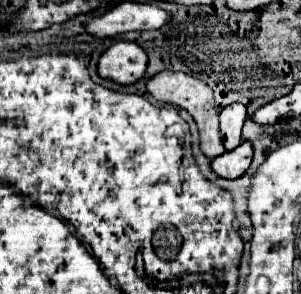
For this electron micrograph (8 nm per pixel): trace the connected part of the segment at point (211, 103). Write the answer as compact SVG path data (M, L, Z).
M161 71L157 73L155 77L151 77L147 81L147 91L159 101L159 103L169 103L169 105L177 105L181 109L185 109L193 119L195 123L199 125L199 135L201 135L201 149L203 153L209 157L209 159L215 159L219 155L225 153L225 147L223 147L223 139L221 139L221 133L219 133L219 111L215 107L215 99L213 99L213 91L211 87L201 81L201 79L195 79L187 73L173 73L173 71Z

